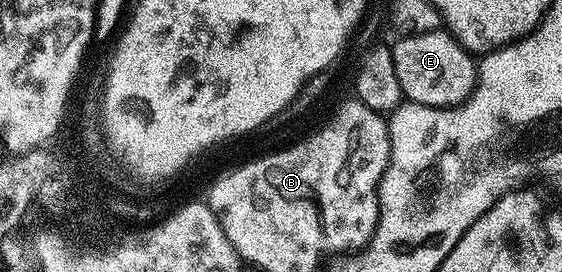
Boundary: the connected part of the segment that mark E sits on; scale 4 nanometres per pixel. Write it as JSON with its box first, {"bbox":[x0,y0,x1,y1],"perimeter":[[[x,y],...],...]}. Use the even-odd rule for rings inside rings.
{"bbox":[392,29,478,107],"perimeter":[[[439,29],[432,33],[403,35],[397,41],[399,43],[392,47],[396,77],[400,77],[402,94],[409,102],[429,107],[456,107],[470,98],[478,84],[478,63],[453,34]]]}

